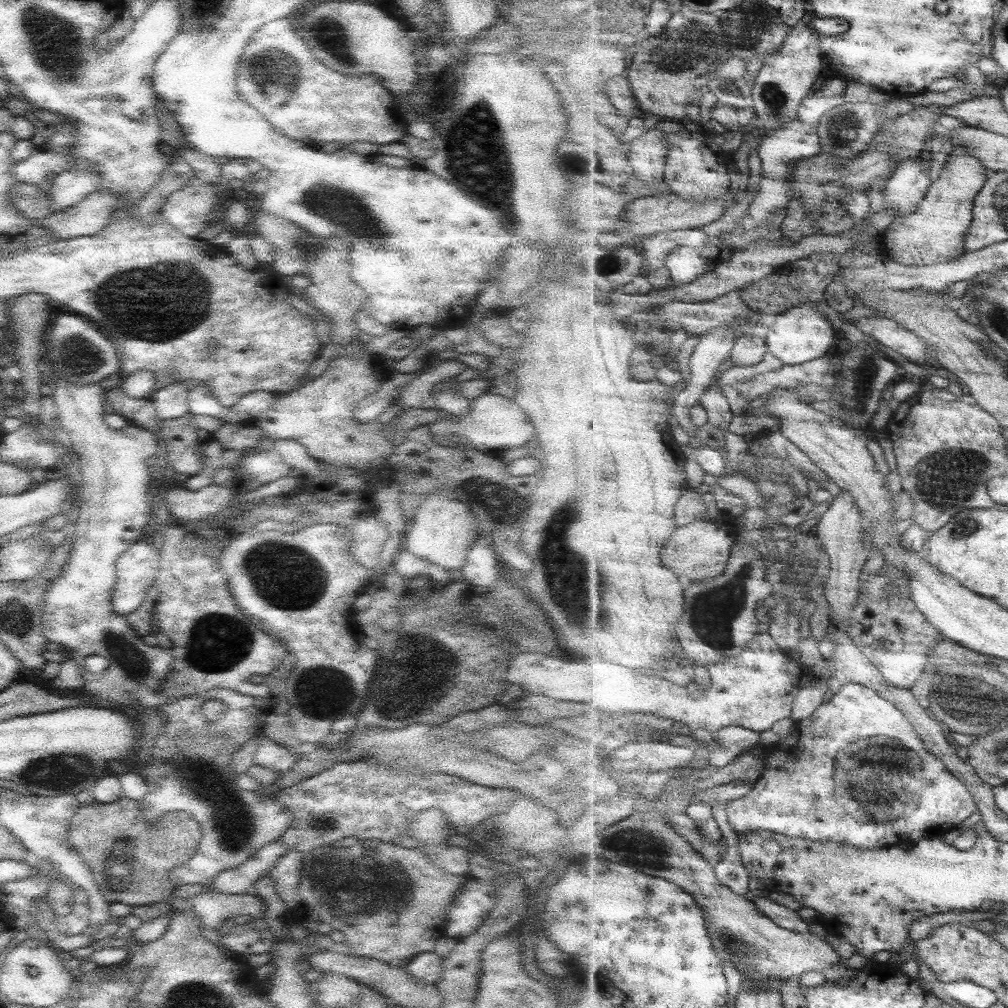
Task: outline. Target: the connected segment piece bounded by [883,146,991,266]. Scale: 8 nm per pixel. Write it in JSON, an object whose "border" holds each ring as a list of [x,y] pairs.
{"border":[[[957,146],[949,155],[939,179],[936,179],[928,188],[926,198],[920,202],[915,211],[907,215],[900,215],[884,233],[883,251],[886,258],[910,266],[930,266],[946,264],[968,253],[966,241],[974,220],[975,204],[977,197],[981,195],[989,180],[990,172],[989,168],[977,156],[969,153],[968,148]]]}

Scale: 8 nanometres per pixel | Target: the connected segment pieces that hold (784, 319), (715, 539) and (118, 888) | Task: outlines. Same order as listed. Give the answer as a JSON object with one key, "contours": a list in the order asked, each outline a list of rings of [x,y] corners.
{"contours":[[[[802,304],[792,307],[784,314],[775,316],[775,327],[767,337],[769,352],[786,365],[804,364],[828,354],[834,346],[837,334],[833,321],[816,305]]],[[[713,521],[679,527],[676,534],[672,534],[672,540],[666,542],[666,552],[662,552],[662,560],[666,560],[668,568],[672,568],[679,576],[688,576],[692,582],[724,574],[729,567],[737,540],[735,533],[723,529]]],[[[124,796],[110,804],[94,800],[88,805],[81,806],[70,822],[70,842],[82,860],[90,866],[98,890],[109,904],[120,902],[131,907],[173,901],[176,888],[170,876],[194,856],[202,836],[199,822],[189,812],[178,810],[166,812],[153,824],[148,824],[139,801]]]]}

